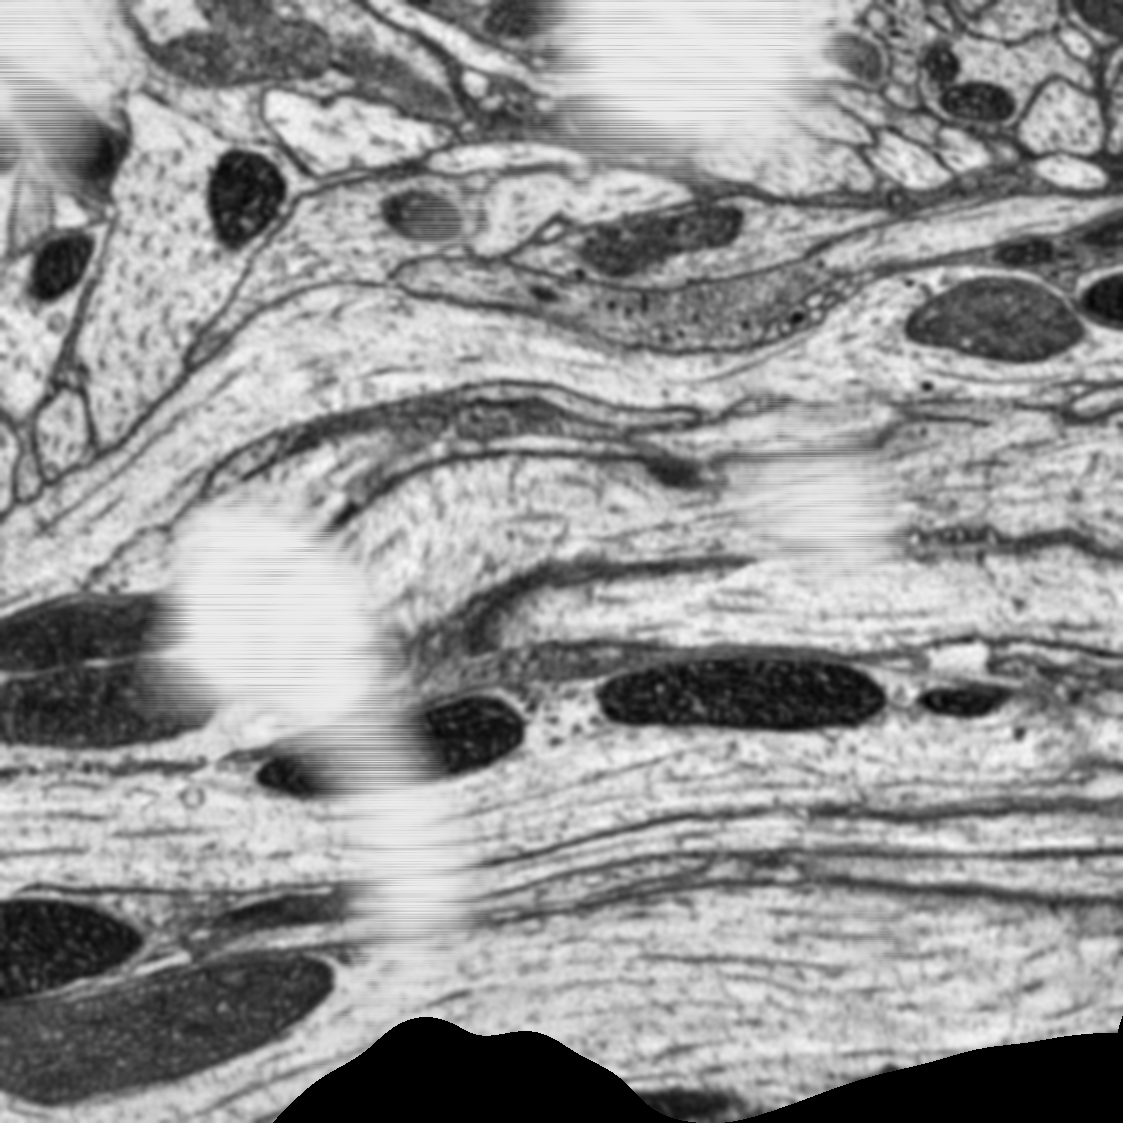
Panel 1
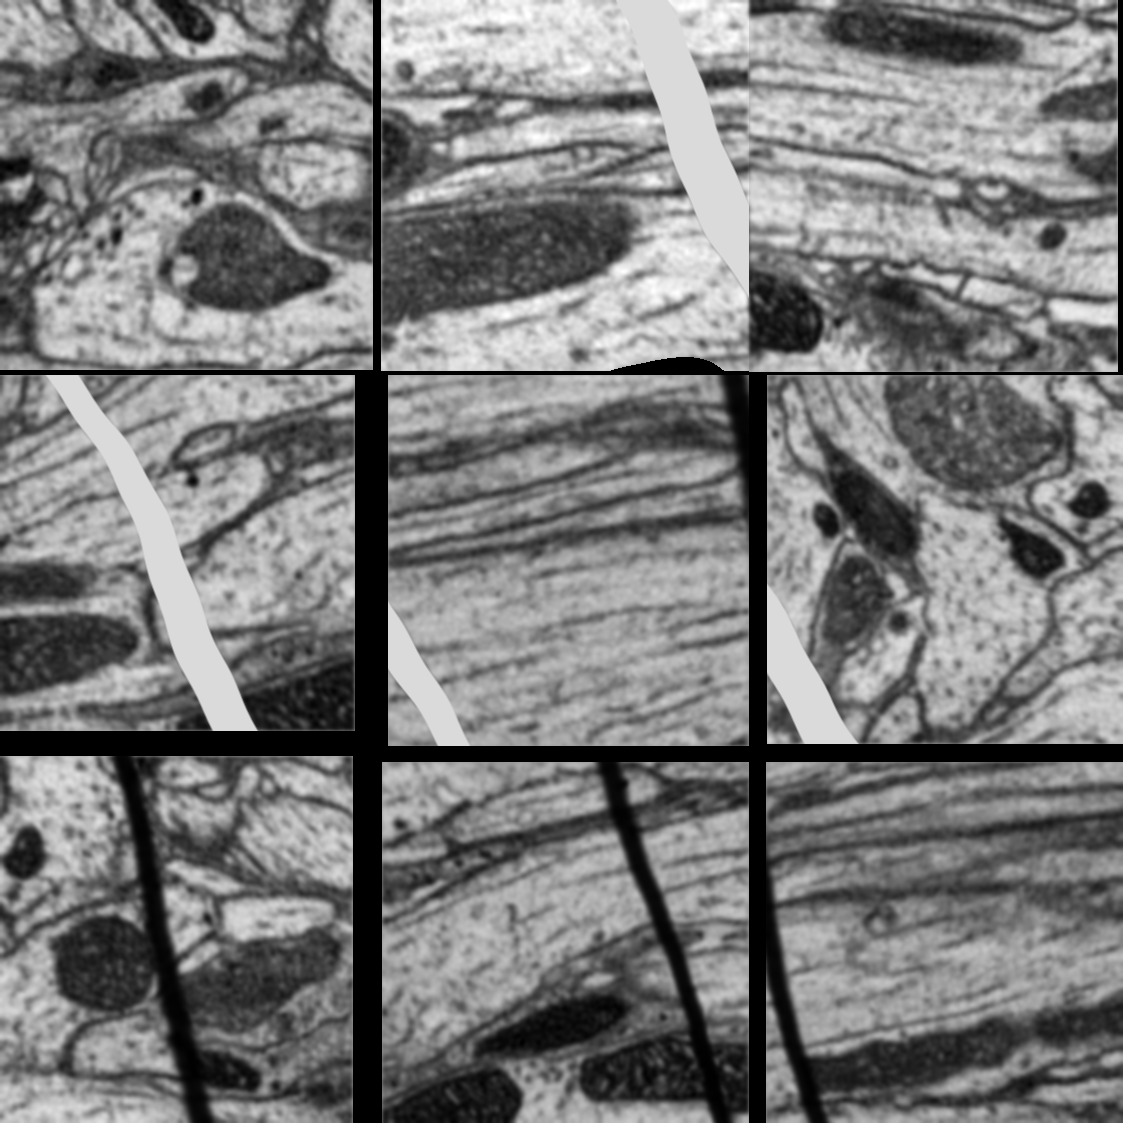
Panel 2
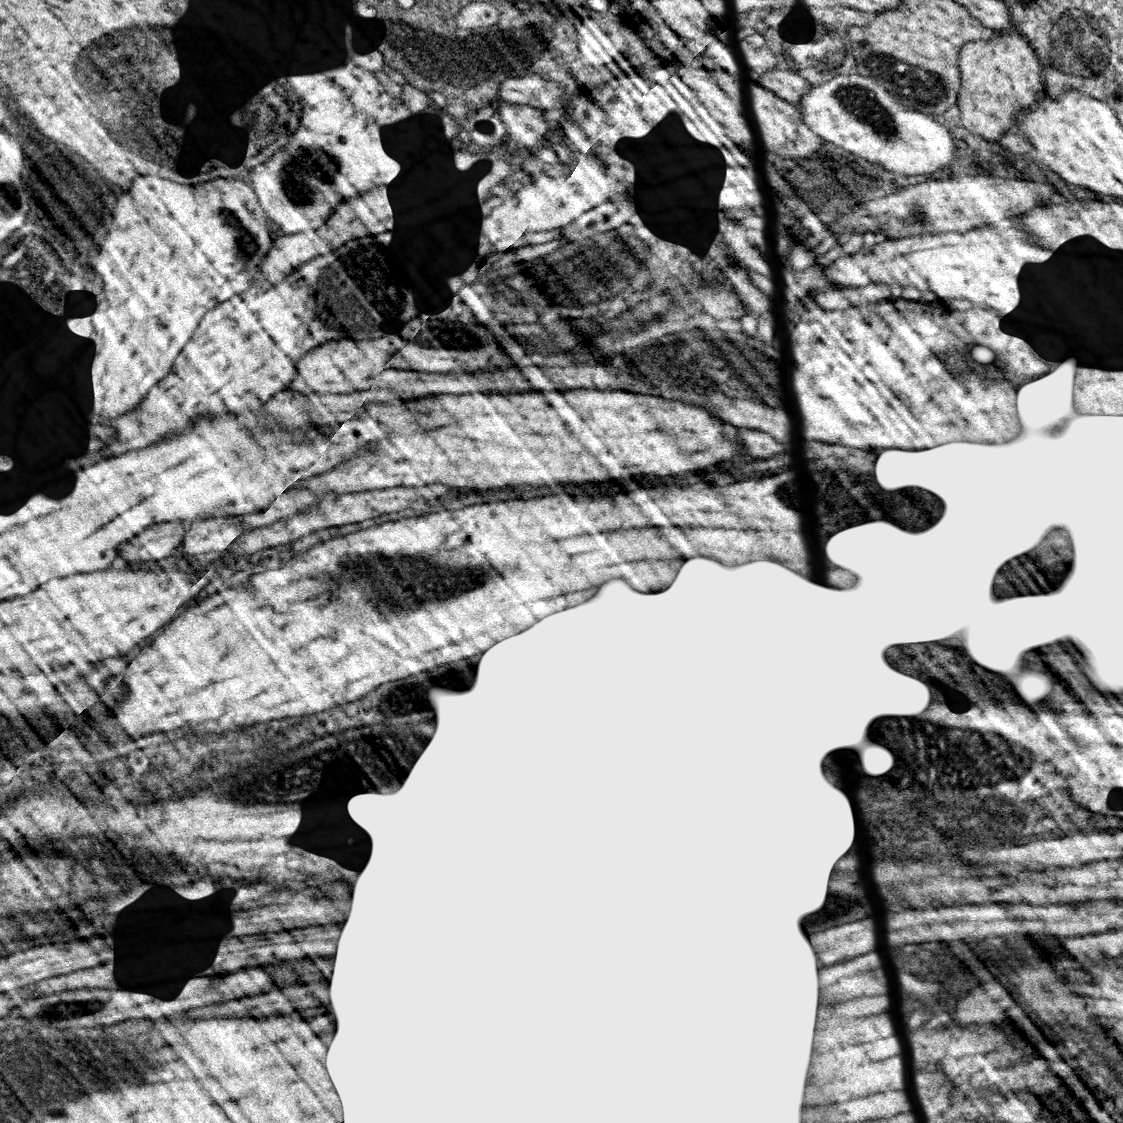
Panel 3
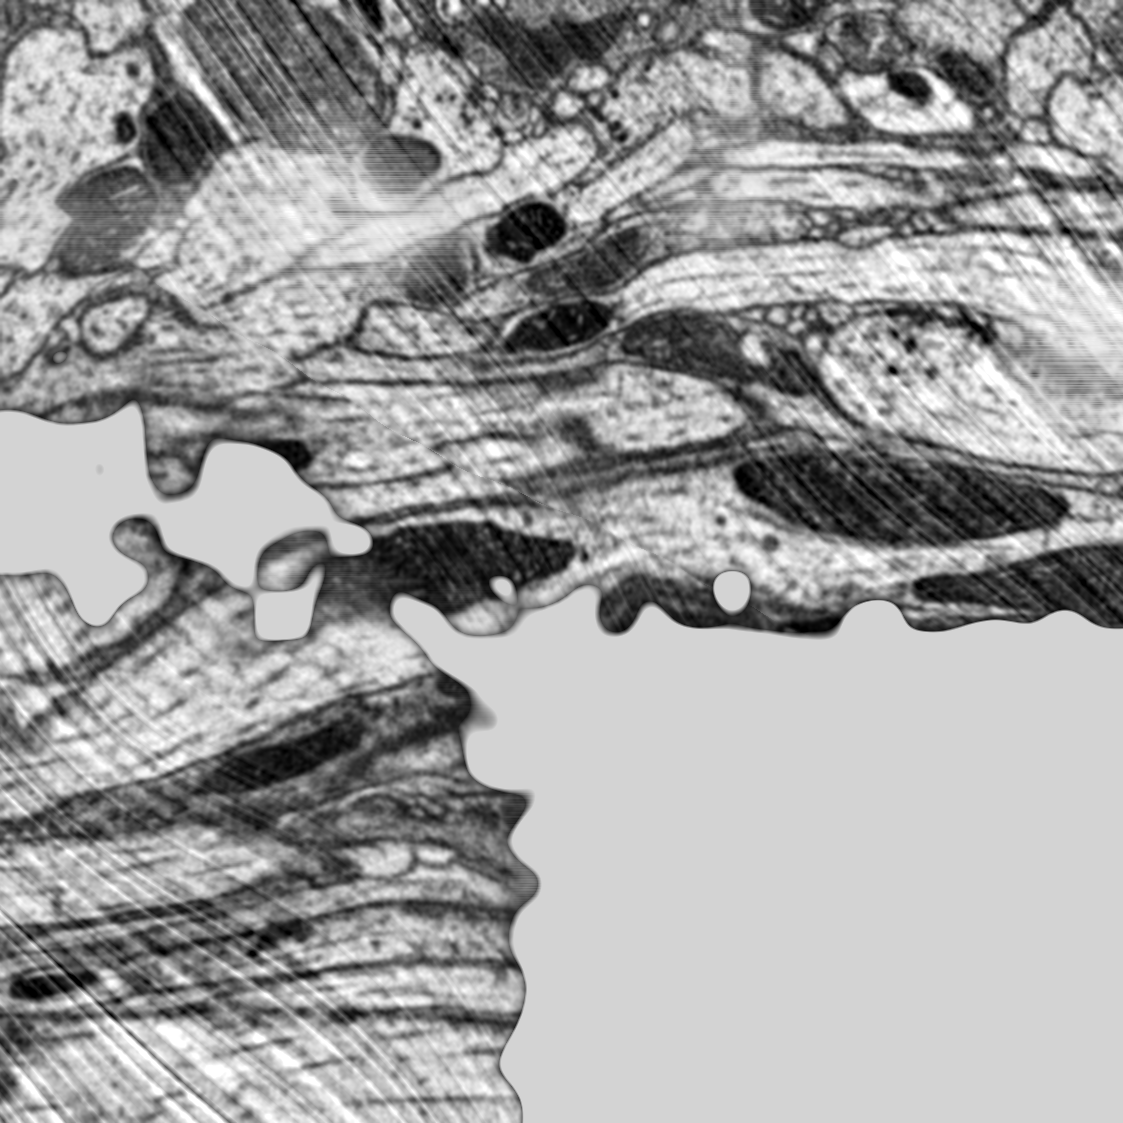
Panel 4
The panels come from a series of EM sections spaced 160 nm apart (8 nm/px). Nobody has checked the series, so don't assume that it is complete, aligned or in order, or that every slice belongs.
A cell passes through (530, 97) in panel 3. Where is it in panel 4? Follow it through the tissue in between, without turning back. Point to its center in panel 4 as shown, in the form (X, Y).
(583, 80)

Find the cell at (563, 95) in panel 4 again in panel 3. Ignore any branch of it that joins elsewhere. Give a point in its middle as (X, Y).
(526, 128)

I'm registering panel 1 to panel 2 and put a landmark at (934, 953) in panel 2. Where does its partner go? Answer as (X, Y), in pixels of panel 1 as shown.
(943, 985)

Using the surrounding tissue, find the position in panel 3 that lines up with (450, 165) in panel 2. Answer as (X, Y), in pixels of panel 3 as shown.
(45, 977)

